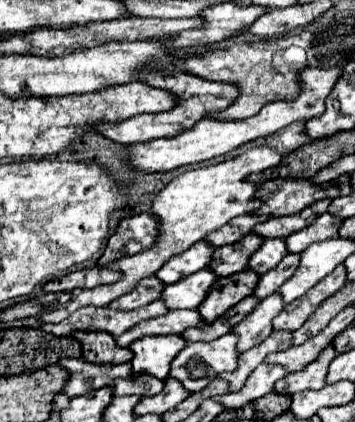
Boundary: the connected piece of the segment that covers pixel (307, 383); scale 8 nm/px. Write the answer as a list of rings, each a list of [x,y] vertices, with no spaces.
[[[326,347],[318,359],[310,365],[306,365],[302,371],[298,373],[288,373],[286,377],[282,377],[276,387],[274,387],[274,393],[280,393],[280,395],[292,395],[296,391],[304,391],[304,389],[322,389],[326,385],[326,371],[328,371],[328,365],[330,361],[336,357],[336,351],[334,347]]]

